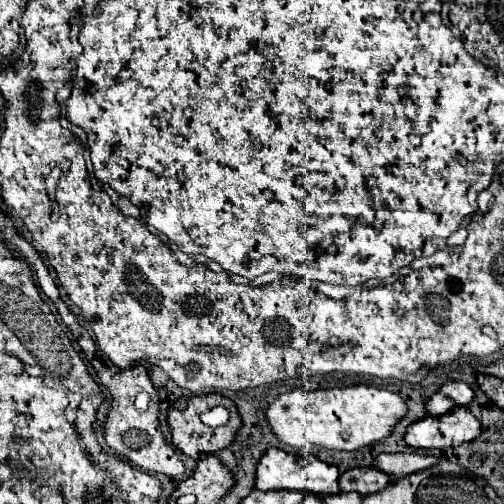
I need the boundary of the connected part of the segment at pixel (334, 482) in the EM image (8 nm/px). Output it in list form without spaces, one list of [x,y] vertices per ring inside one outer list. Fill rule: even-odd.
[[[270,448],[262,460],[258,462],[258,468],[256,468],[256,488],[258,490],[300,490],[300,492],[310,492],[310,494],[320,494],[320,496],[326,496],[326,494],[338,494],[338,468],[334,464],[328,464],[328,462],[322,462],[318,458],[312,458],[308,466],[300,466],[298,464],[298,458],[288,454],[288,452],[282,452],[278,448]]]

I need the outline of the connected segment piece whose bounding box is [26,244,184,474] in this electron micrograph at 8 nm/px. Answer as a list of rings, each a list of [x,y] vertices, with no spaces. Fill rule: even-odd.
[[[28,244],[28,260],[30,268],[36,272],[36,278],[40,282],[40,288],[44,290],[44,294],[56,304],[58,308],[58,314],[62,318],[62,322],[70,328],[70,332],[74,334],[74,338],[78,340],[84,356],[88,358],[88,362],[94,366],[100,382],[112,392],[112,410],[110,410],[110,416],[104,424],[104,438],[108,442],[108,446],[118,454],[118,456],[124,456],[126,460],[130,460],[134,466],[146,470],[146,472],[156,472],[156,474],[168,474],[168,472],[182,472],[182,460],[180,460],[180,454],[176,454],[174,448],[170,448],[164,440],[164,434],[160,430],[160,424],[158,424],[158,414],[160,414],[160,398],[158,398],[158,392],[156,388],[152,386],[150,378],[148,378],[148,372],[144,366],[134,366],[134,368],[128,368],[128,370],[114,370],[114,368],[108,368],[104,362],[98,360],[96,356],[96,350],[94,350],[94,340],[90,336],[88,330],[84,330],[78,322],[78,318],[68,310],[68,306],[60,300],[60,292],[56,288],[56,282],[52,280],[48,268],[44,266],[40,254]]]

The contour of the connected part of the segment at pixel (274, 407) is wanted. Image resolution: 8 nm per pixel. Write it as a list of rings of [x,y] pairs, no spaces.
[[[348,386],[332,390],[308,392],[296,388],[292,392],[280,394],[266,410],[266,418],[274,434],[298,450],[310,446],[322,446],[330,450],[358,450],[362,446],[378,444],[388,438],[396,424],[406,416],[406,402],[392,392],[372,388],[372,386]]]

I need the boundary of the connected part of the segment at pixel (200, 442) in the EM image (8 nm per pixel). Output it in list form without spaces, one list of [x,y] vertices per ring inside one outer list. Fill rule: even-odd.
[[[208,394],[208,396],[204,396],[204,398],[198,398],[198,396],[196,396],[196,398],[190,398],[190,400],[180,400],[180,406],[178,406],[178,408],[174,406],[174,408],[168,410],[168,426],[170,426],[170,430],[172,430],[172,440],[174,440],[174,444],[178,446],[178,450],[184,452],[186,456],[198,458],[200,454],[214,454],[214,452],[218,452],[218,450],[230,446],[230,444],[234,442],[236,432],[238,432],[240,426],[242,426],[242,418],[240,418],[240,414],[238,414],[238,410],[236,410],[236,404],[234,404],[230,398],[224,398],[224,396],[220,396],[220,394]],[[214,406],[226,406],[226,408],[230,408],[232,414],[230,414],[230,420],[228,420],[226,426],[208,428],[208,426],[204,426],[204,424],[200,422],[200,414],[212,410]]]

